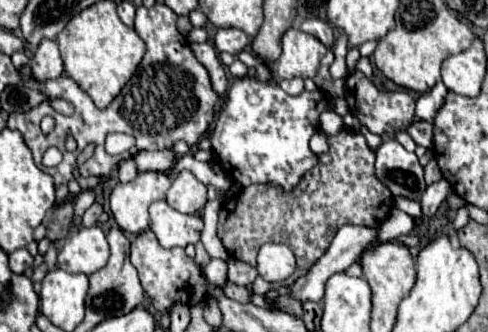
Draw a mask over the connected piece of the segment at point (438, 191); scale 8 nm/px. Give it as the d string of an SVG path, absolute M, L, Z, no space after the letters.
M444 178L440 182L434 182L432 186L428 186L422 200L420 200L422 202L422 218L432 218L450 190L452 188Z

